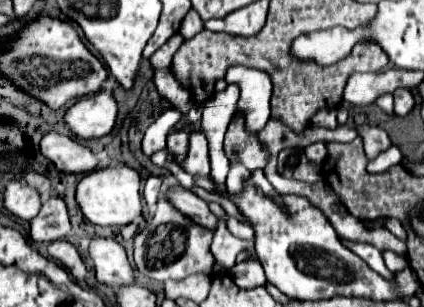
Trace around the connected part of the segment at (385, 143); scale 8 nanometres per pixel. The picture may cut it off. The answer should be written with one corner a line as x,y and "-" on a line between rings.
355,112
355,122
359,124
359,136
363,136
363,144
365,144
365,154
369,160
377,158
381,152
385,152
389,148
389,136
385,130
377,128
377,126
367,126
365,124
365,114
363,112

